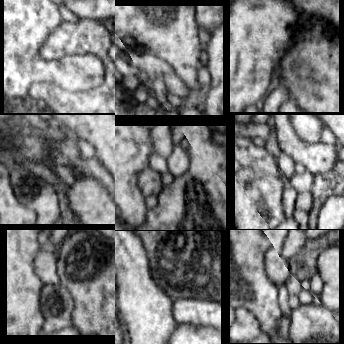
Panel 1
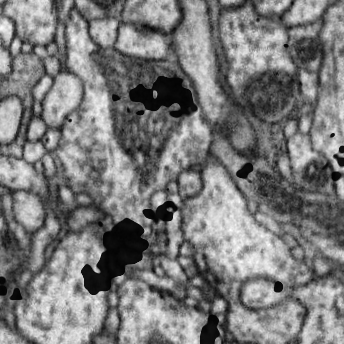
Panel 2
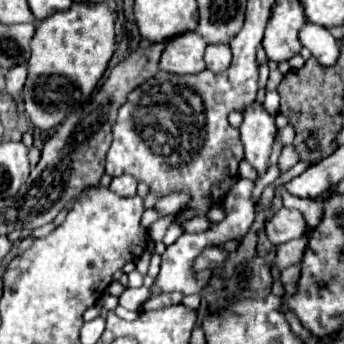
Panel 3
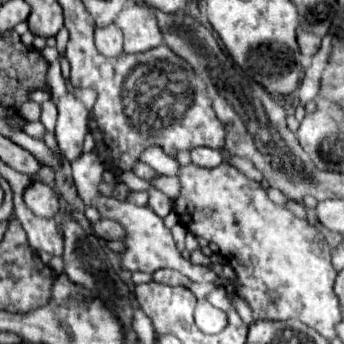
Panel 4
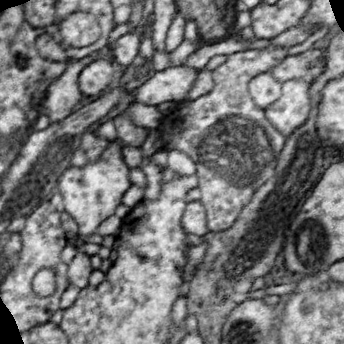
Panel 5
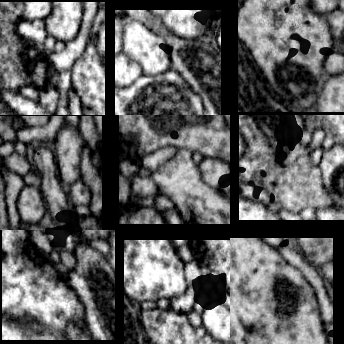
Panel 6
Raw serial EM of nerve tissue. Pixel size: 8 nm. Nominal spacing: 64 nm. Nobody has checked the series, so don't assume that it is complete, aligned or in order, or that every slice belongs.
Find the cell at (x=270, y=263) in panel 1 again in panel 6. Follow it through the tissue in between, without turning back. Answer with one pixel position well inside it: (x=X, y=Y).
(x=69, y=146)

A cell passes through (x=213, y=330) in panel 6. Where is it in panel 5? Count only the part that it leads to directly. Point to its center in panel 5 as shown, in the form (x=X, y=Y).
(x=79, y=270)

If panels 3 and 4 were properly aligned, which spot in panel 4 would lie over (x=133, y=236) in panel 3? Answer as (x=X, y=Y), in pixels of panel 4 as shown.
(x=197, y=208)

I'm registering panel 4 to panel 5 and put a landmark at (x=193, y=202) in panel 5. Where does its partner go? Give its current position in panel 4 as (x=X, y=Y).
(x=189, y=152)

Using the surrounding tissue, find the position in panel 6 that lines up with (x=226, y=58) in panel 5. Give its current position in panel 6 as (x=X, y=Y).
(x=76, y=77)

